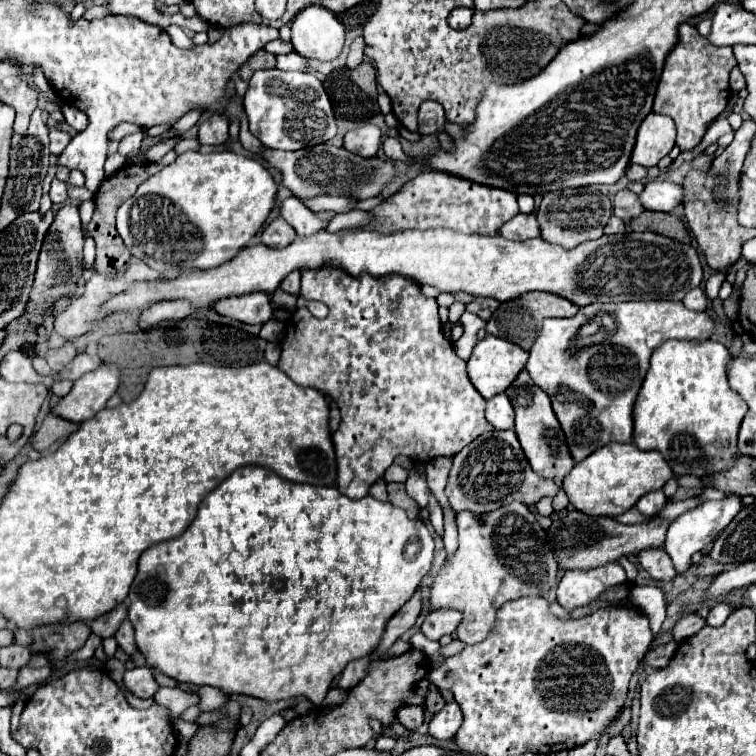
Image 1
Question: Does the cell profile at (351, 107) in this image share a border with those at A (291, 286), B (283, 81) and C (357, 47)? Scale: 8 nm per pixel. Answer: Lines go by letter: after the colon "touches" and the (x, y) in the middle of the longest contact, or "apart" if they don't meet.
A: apart
B: touches (329, 99)
C: touches (356, 66)

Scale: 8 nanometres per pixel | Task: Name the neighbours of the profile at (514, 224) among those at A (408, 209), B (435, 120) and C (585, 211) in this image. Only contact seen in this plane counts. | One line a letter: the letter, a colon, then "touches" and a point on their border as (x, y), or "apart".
A: touches (507, 221)
B: apart
C: touches (539, 225)

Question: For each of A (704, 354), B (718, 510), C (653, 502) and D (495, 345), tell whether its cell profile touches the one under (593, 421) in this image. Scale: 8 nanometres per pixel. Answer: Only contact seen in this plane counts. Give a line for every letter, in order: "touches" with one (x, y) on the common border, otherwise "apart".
A: touches (637, 394)
B: apart
C: apart
D: touches (527, 359)

